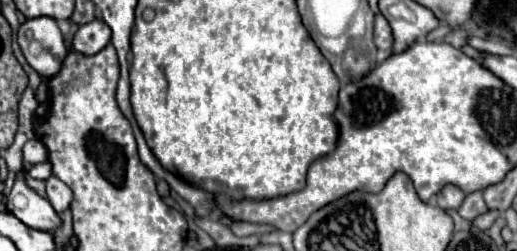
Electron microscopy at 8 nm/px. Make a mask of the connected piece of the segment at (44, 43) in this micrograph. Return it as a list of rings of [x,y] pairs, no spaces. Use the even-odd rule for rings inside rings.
[[[29,18],[19,26],[17,36],[27,62],[41,76],[51,78],[59,72],[59,66],[67,56],[67,48],[63,44],[63,34],[55,18]]]

